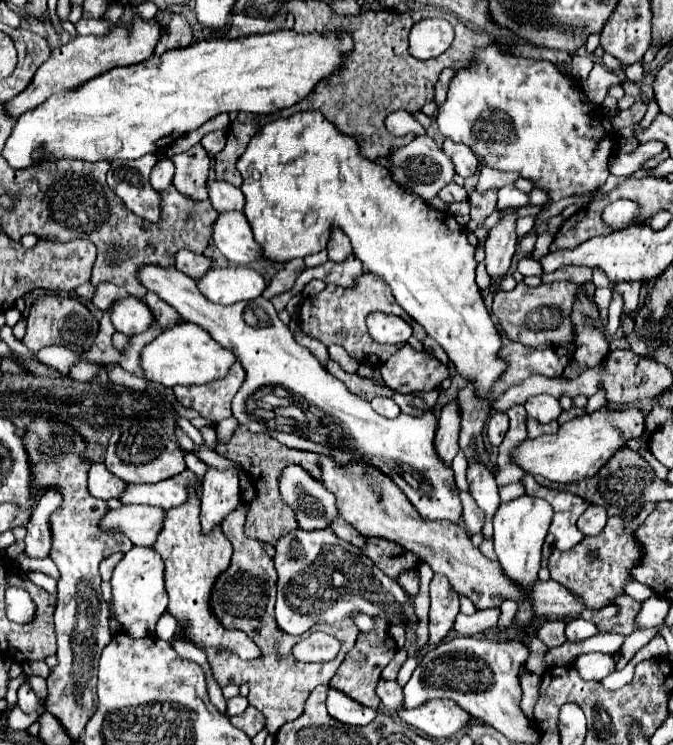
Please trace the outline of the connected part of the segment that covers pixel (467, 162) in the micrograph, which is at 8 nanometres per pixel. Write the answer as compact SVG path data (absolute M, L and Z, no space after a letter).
M444 140L442 150L452 158L456 166L456 174L460 174L462 178L470 178L478 172L478 158L470 152L468 146L454 144L452 140Z

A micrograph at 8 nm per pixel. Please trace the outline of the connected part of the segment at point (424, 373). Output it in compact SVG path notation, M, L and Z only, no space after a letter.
M404 344L386 364L380 366L382 380L398 394L434 390L448 378L448 366L424 352L414 352L410 344Z

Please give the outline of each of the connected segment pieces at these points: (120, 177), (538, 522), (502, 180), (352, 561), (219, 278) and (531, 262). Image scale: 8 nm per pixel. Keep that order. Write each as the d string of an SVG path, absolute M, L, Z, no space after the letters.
M154 154L138 160L114 160L108 172L110 188L136 216L158 224L162 220L162 196L150 188L150 172L158 158Z
M524 494L510 502L500 502L500 508L494 514L494 550L498 562L502 564L504 574L512 582L530 586L538 578L542 544L548 534L550 520L552 520L552 506L542 498L532 498Z
M485 166L480 172L476 189L480 193L485 193L494 188L498 188L499 190L500 188L513 183L519 177L519 174L516 174L516 172L501 172Z
M294 530L276 540L276 554L272 558L274 568L278 572L278 600L276 600L276 622L278 626L294 636L308 632L318 620L326 620L328 624L354 618L358 614L368 614L376 620L386 620L390 626L402 626L406 634L414 634L418 628L418 616L414 612L414 600L404 592L404 588L392 580L390 576L378 572L374 562L350 542L340 540L334 532L326 530Z
M228 266L212 268L204 278L198 280L200 292L216 304L236 304L240 300L258 298L264 288L264 276L252 268Z
M526 256L526 258L522 258L522 260L518 262L518 272L522 272L524 276L542 276L542 274L544 274L542 264L536 262L536 260L530 258L530 256Z

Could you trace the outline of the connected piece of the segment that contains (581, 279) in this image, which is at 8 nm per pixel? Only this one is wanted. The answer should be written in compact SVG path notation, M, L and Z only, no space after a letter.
M566 266L566 268L560 268L552 274L544 274L542 276L542 282L556 282L556 280L570 280L570 282L576 282L576 284L584 284L592 278L592 270L590 268L578 268L578 266Z

